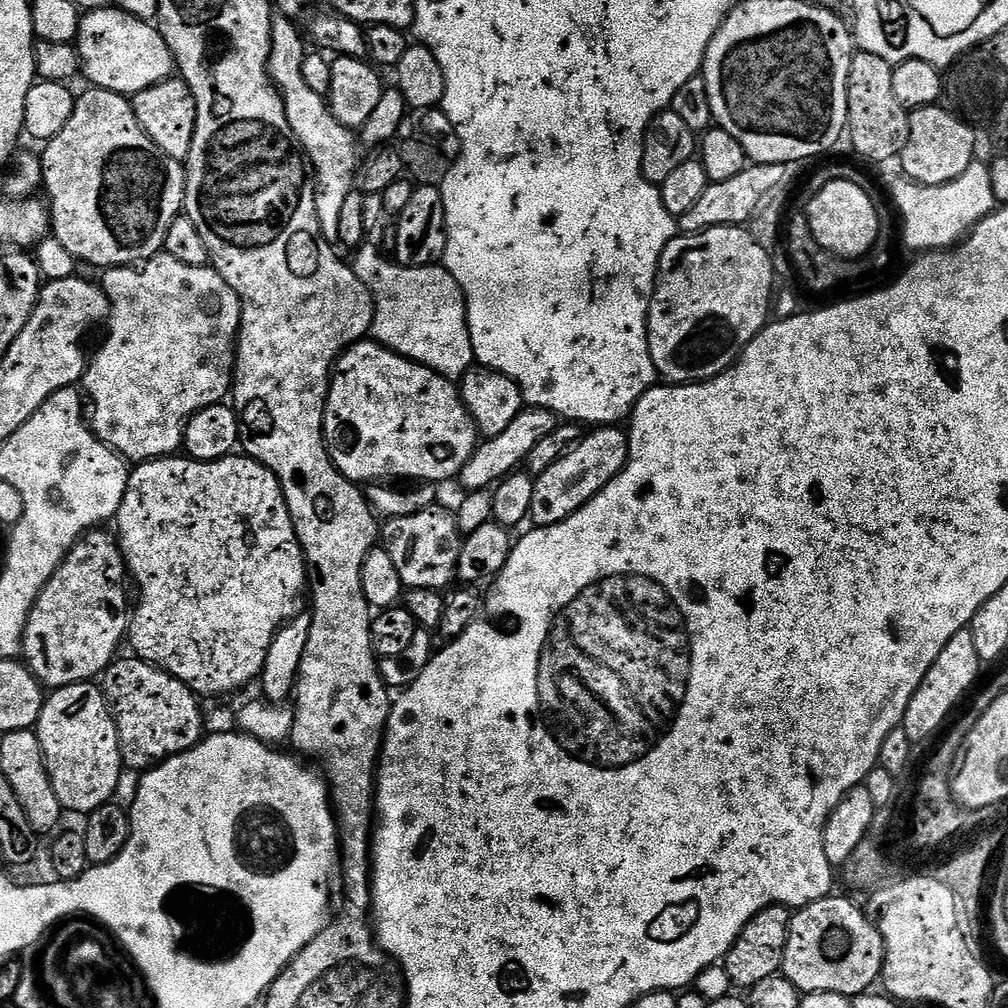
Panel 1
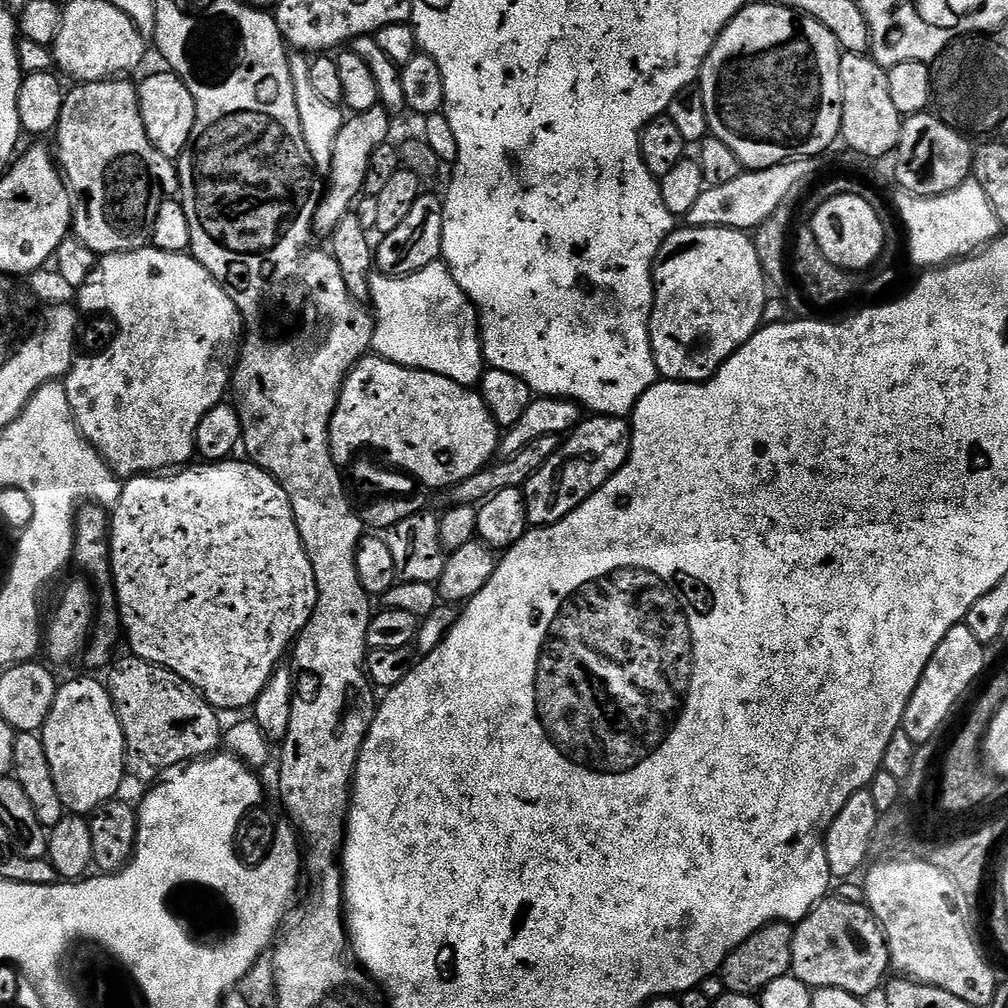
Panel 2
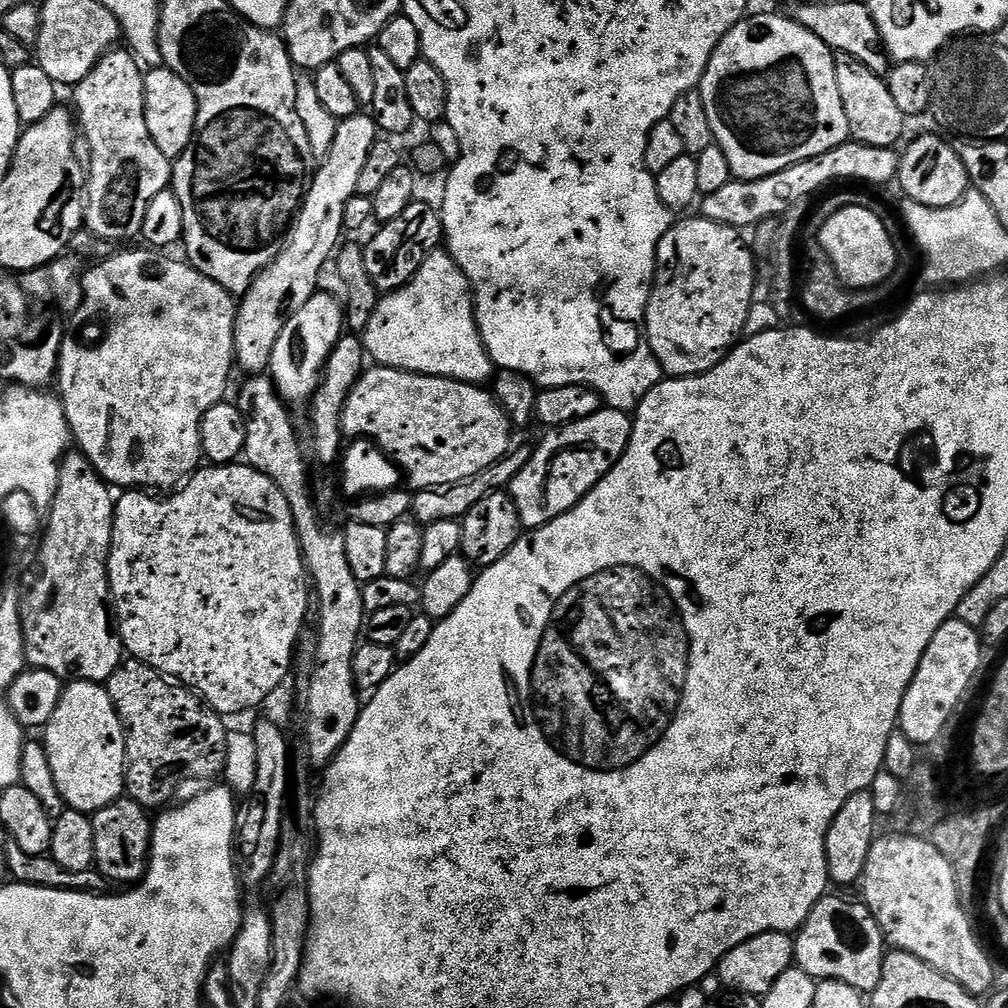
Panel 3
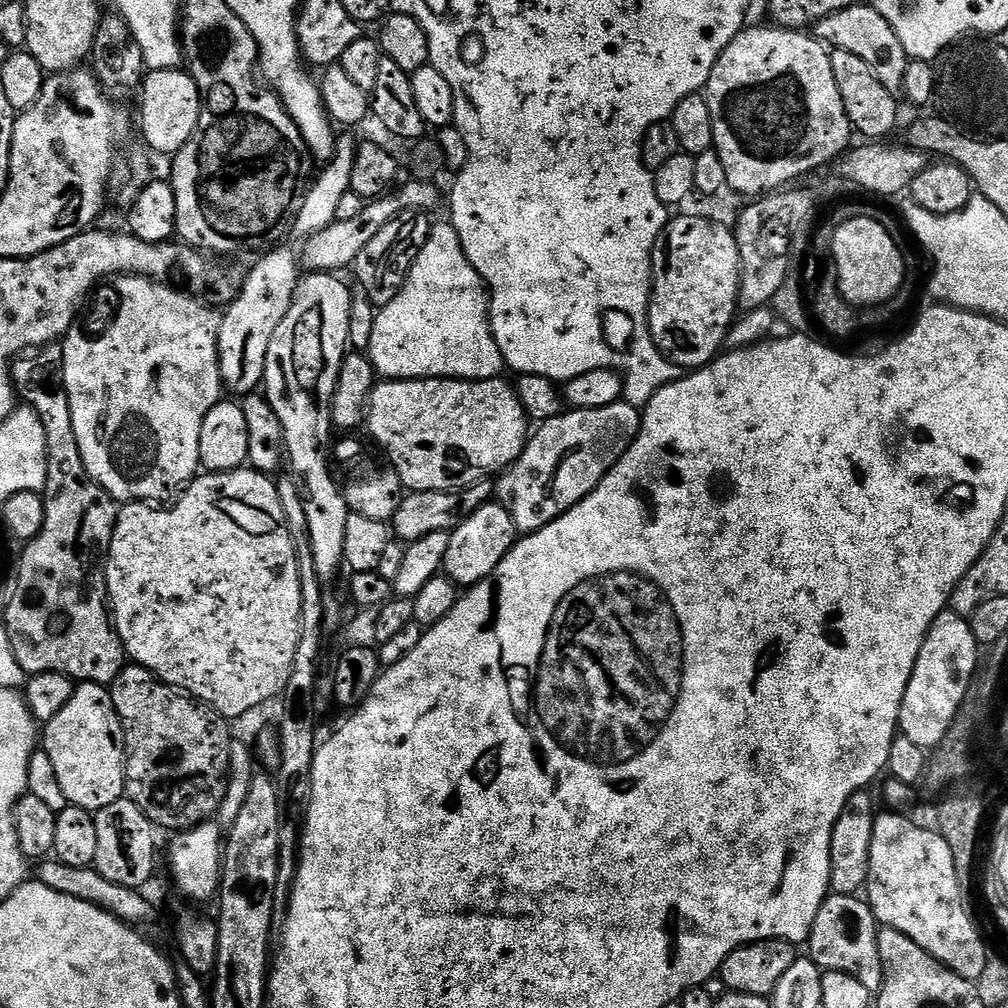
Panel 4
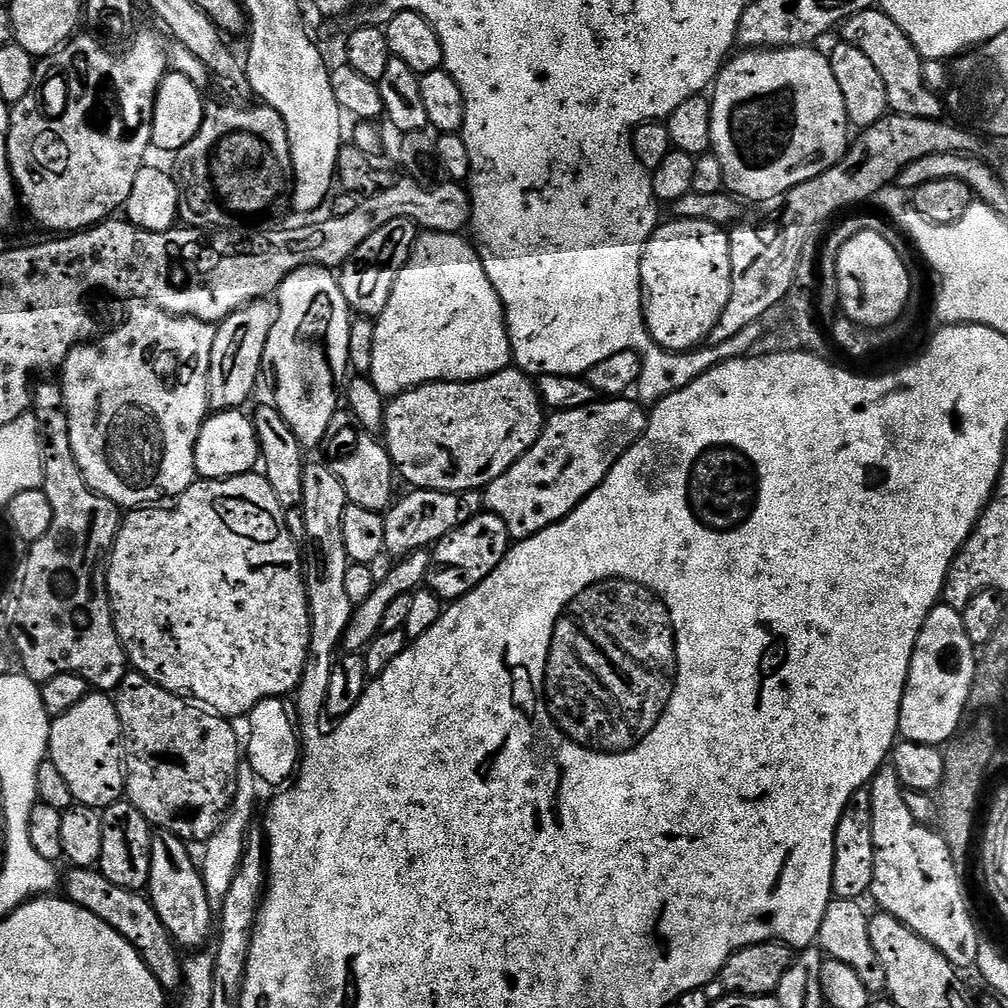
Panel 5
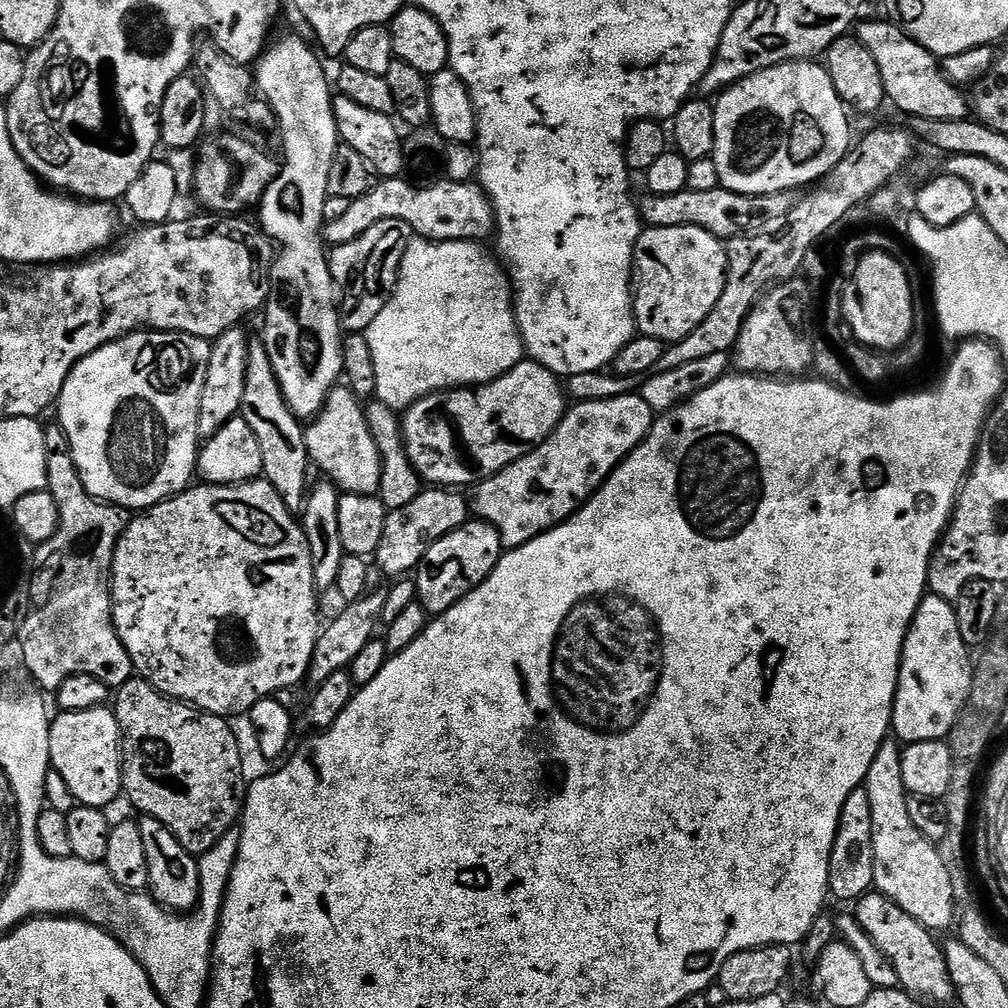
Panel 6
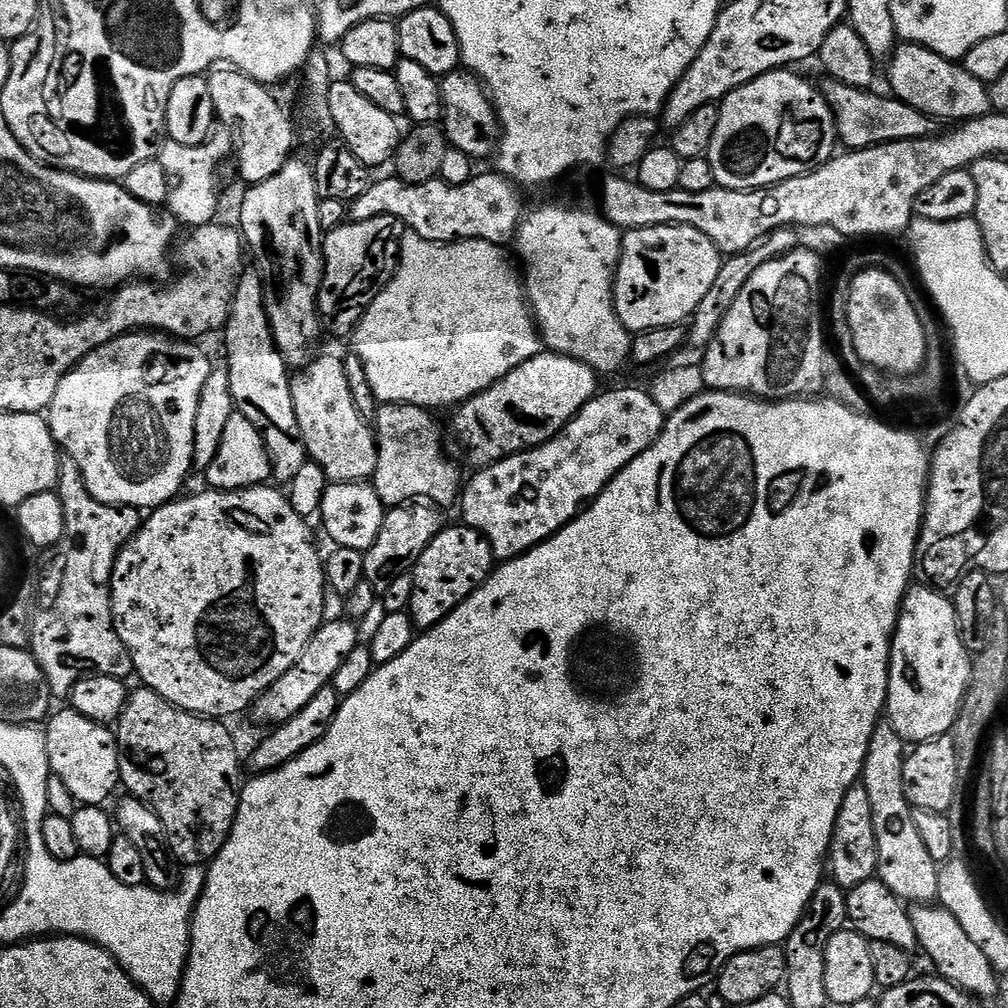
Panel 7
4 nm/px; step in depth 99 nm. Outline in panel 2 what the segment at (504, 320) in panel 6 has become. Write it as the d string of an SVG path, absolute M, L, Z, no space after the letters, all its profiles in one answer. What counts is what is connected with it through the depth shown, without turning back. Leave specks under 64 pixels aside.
M437 262L409 276L376 274L371 277L371 281L370 304L374 309L371 351L375 355L407 368L437 372L440 376L458 382L464 388L479 385L480 378L486 371L484 351L480 348L480 333L474 323L474 312L470 307L469 298L462 286L454 282L447 264Z

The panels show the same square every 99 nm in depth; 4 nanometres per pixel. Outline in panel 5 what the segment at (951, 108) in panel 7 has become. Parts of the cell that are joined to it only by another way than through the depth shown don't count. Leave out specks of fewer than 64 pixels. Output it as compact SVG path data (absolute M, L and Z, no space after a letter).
M879 7L867 8L844 21L842 25L843 43L858 46L870 62L874 62L882 82L886 82L886 98L892 112L914 118L939 120L945 115L946 108L941 97L928 87L924 80L924 64L920 52L906 38L906 34Z

